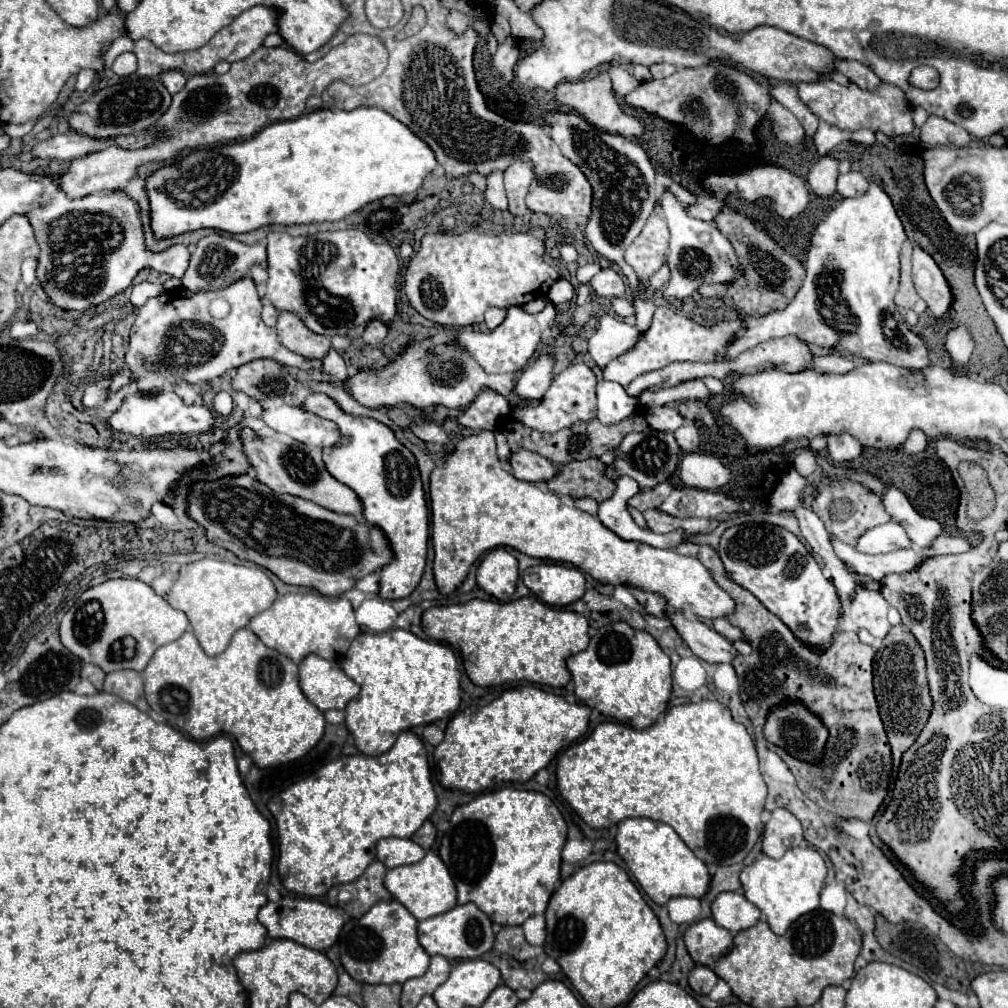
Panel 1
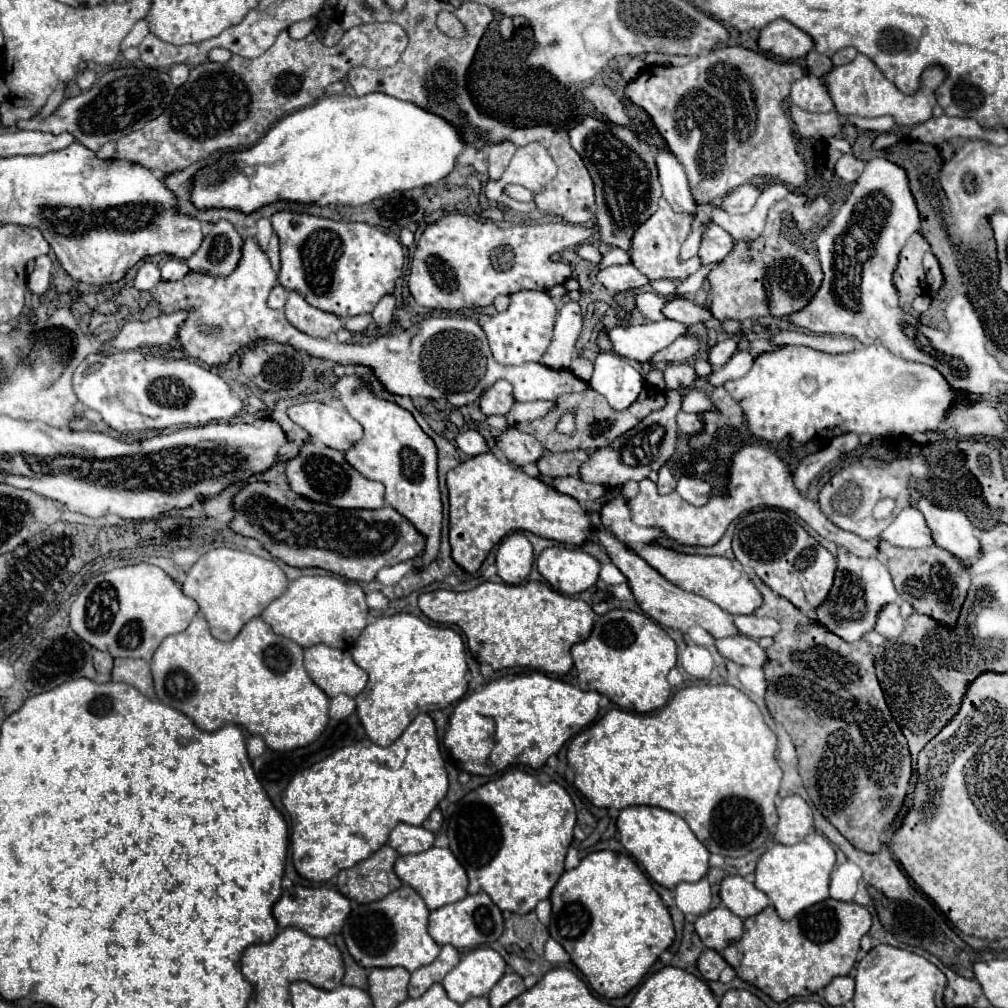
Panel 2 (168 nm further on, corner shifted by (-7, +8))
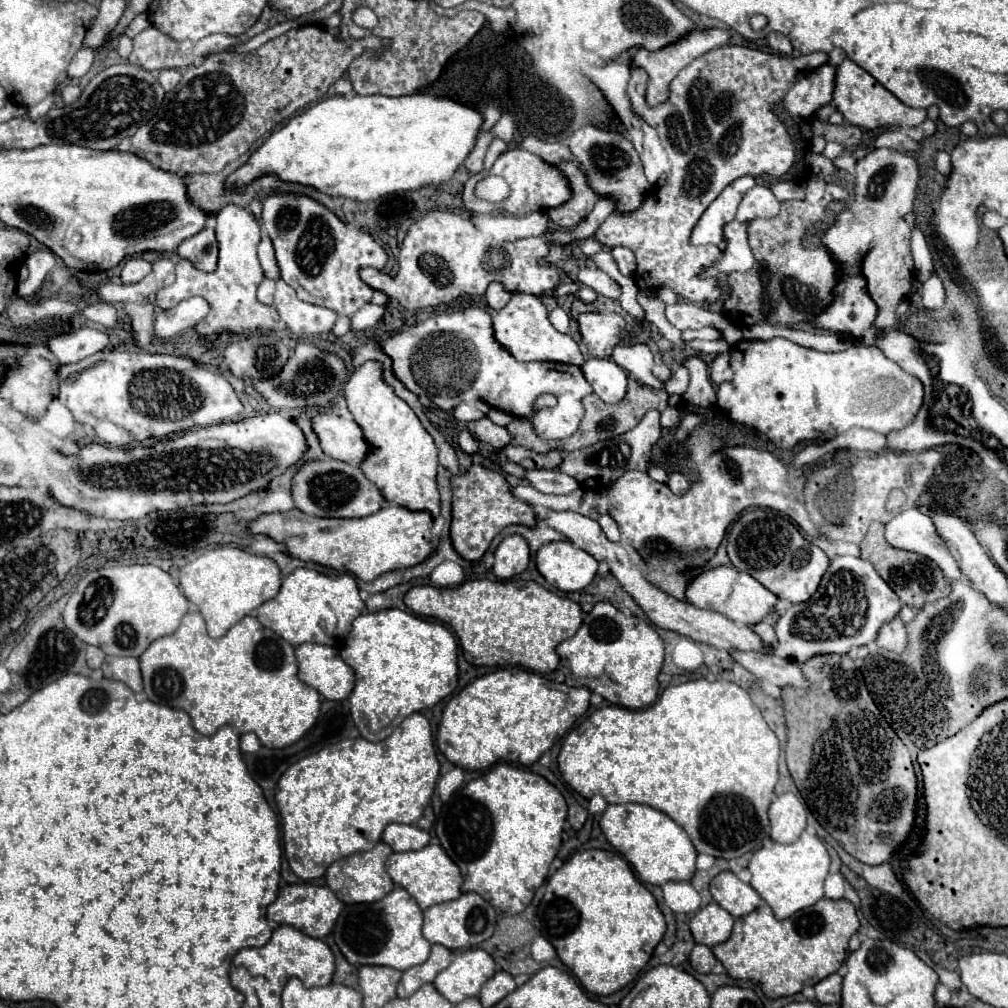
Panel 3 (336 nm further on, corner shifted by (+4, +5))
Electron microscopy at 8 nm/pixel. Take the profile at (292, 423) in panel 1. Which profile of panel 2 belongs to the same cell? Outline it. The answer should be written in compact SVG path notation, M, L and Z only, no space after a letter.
M304 401L290 405L286 413L296 425L306 429L310 437L338 451L350 449L362 437L360 423L354 421L344 409L328 403Z

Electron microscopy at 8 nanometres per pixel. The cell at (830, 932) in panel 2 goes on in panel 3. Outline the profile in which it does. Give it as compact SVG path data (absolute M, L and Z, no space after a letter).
M821 898L815 906L787 920L777 920L773 910L763 904L751 914L737 918L729 940L713 946L713 954L731 978L751 980L761 986L767 998L781 998L801 992L803 986L815 986L837 972L847 958L847 942L857 930L859 918L855 906L843 898Z

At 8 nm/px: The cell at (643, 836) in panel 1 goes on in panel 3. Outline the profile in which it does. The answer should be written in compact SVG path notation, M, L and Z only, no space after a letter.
M609 804L599 822L605 838L615 846L637 870L639 878L647 884L663 886L669 880L687 882L695 874L697 850L687 832L675 824L667 814L647 804Z

